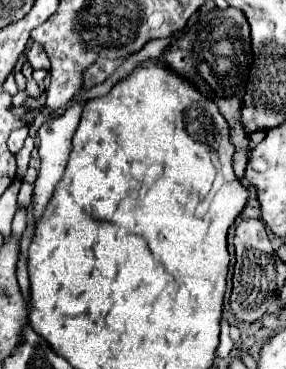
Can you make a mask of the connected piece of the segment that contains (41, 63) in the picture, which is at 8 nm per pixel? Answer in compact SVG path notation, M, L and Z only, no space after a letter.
M37 44L31 46L31 52L29 52L29 64L31 64L33 70L39 70L39 68L49 70L49 58L47 58L47 54L41 50L41 46L37 46Z

